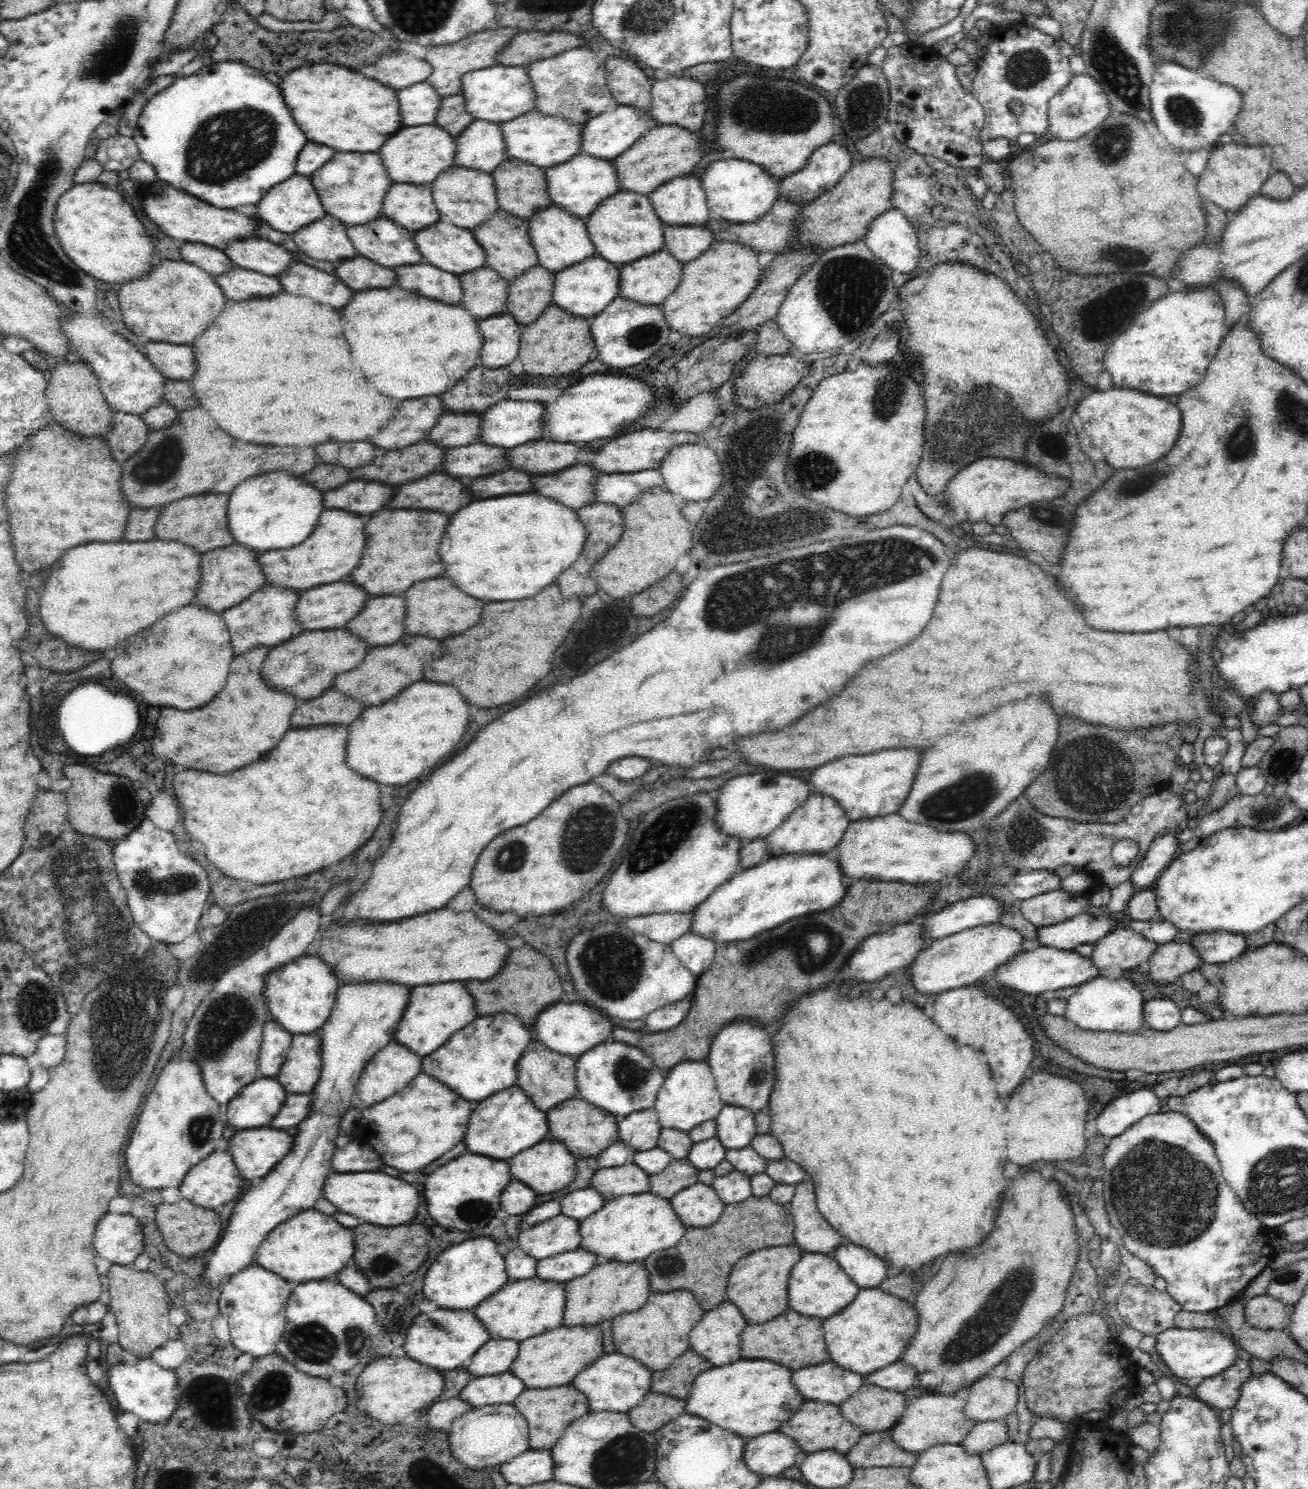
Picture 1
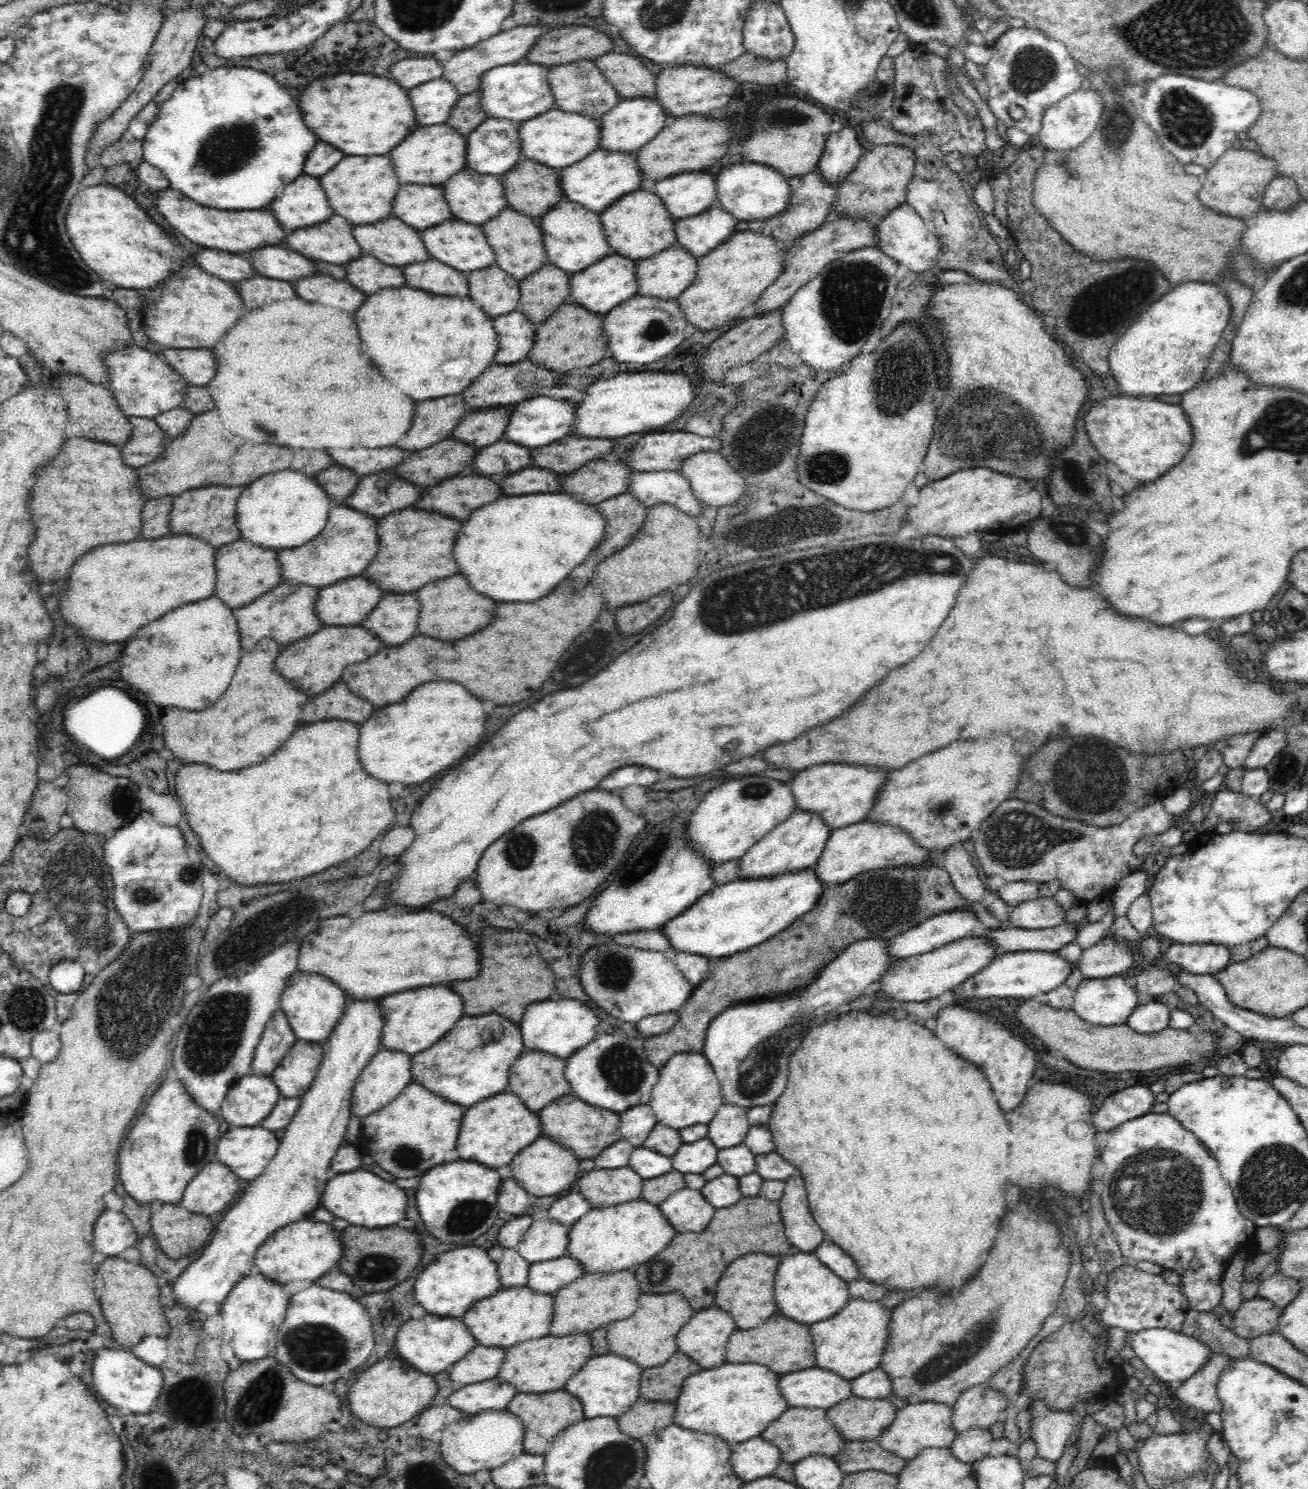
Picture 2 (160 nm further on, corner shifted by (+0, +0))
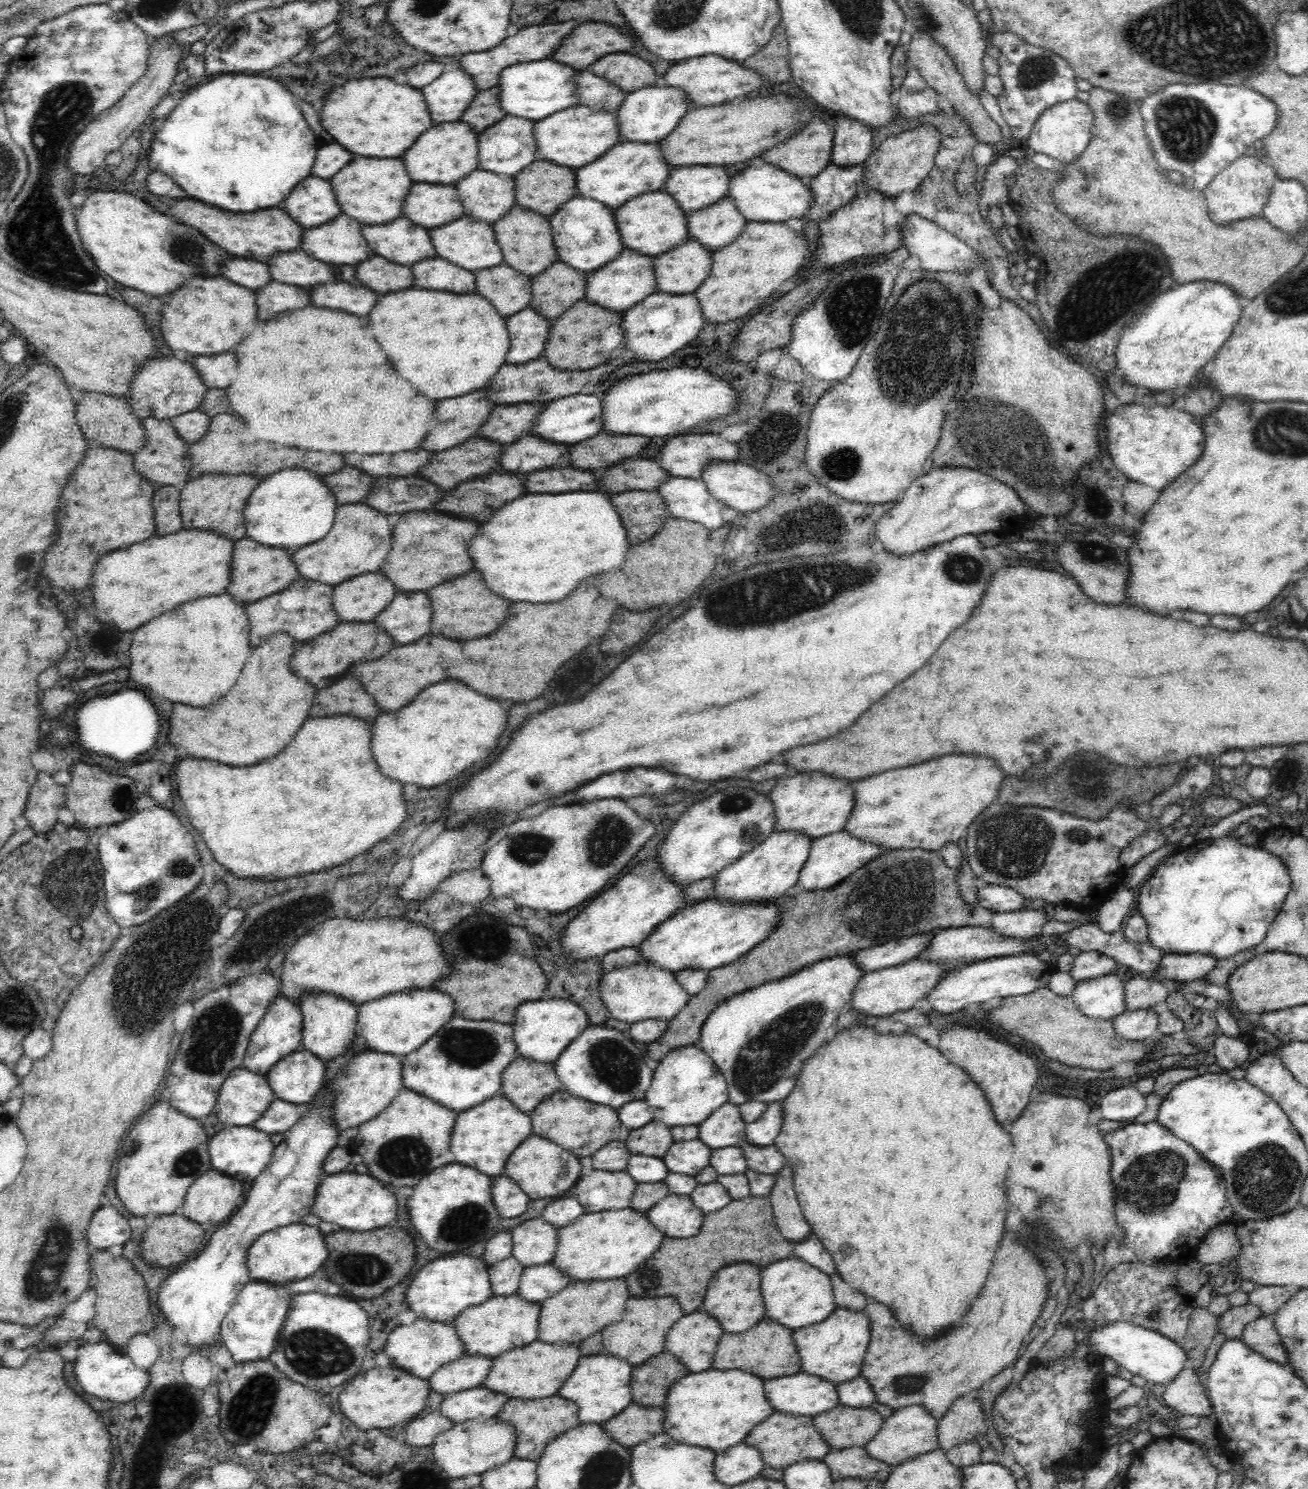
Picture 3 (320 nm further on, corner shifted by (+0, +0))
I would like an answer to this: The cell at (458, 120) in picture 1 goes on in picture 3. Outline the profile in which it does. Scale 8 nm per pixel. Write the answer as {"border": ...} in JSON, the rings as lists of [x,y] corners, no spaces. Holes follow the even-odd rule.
{"border":[[[499,87],[480,91],[474,102],[464,111],[461,121],[470,124],[478,133],[500,122],[500,119],[508,115],[500,105],[500,92]]]}

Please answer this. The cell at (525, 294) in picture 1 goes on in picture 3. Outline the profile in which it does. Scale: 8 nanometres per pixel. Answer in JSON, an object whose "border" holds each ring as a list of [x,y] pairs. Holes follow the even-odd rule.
{"border":[[[561,260],[533,277],[532,300],[529,308],[542,318],[553,320],[585,298],[587,274]]]}

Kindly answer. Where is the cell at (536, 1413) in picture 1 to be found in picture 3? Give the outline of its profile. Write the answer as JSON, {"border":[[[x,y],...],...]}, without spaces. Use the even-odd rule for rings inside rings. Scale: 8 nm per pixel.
{"border":[[[551,1396],[539,1399],[509,1399],[497,1414],[498,1420],[502,1423],[512,1424],[514,1429],[514,1452],[513,1457],[519,1459],[538,1460],[546,1446],[552,1439],[564,1434],[570,1428],[576,1428],[578,1422],[578,1411],[572,1402],[560,1396]]]}

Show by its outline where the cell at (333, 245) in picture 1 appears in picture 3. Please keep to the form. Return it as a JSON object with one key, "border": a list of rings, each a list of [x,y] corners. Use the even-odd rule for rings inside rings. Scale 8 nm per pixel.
{"border":[[[346,214],[326,222],[324,226],[304,232],[302,250],[316,260],[332,264],[360,264],[372,254],[362,236],[362,226]]]}

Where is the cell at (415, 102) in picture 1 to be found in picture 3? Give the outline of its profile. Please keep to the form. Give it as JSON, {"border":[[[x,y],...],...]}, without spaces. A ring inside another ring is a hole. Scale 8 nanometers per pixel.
{"border":[[[462,68],[442,73],[421,91],[426,98],[426,104],[430,108],[431,119],[434,120],[434,123],[460,121],[464,111],[470,107],[480,92],[477,90],[473,78]]]}

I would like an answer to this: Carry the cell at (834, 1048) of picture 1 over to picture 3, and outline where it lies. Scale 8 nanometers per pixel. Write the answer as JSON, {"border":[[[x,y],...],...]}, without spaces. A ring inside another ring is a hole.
{"border":[[[853,1026],[839,1029],[835,1035],[835,1039],[830,1043],[825,1043],[819,1049],[820,1050],[818,1050],[810,1060],[804,1062],[800,1074],[797,1076],[795,1088],[792,1089],[788,1098],[783,1100],[784,1126],[782,1126],[782,1132],[780,1132],[774,1141],[774,1145],[778,1147],[778,1150],[785,1156],[791,1166],[793,1187],[794,1192],[796,1193],[798,1206],[804,1215],[806,1222],[810,1225],[810,1232],[814,1233],[814,1235],[820,1239],[820,1242],[824,1245],[824,1249],[830,1253],[832,1261],[835,1262],[836,1273],[838,1273],[838,1276],[840,1276],[840,1279],[842,1279],[846,1285],[852,1287],[852,1290],[864,1295],[864,1297],[870,1296],[870,1298],[874,1298],[876,1303],[888,1307],[888,1309],[894,1313],[894,1317],[896,1317],[896,1321],[900,1323],[900,1326],[916,1335],[916,1337],[920,1337],[920,1339],[924,1339],[924,1341],[937,1339],[944,1330],[948,1330],[953,1325],[952,1322],[960,1320],[960,1318],[970,1310],[970,1306],[972,1306],[970,1300],[974,1300],[974,1298],[980,1294],[982,1284],[986,1282],[986,1276],[988,1276],[988,1272],[990,1272],[990,1268],[992,1268],[994,1254],[996,1254],[996,1250],[998,1250],[998,1246],[1000,1246],[1000,1240],[1002,1240],[1002,1236],[1004,1236],[1004,1220],[1006,1220],[1006,1212],[1009,1211],[1006,1210],[1006,1208],[1008,1208],[1006,1204],[1012,1205],[1012,1202],[1008,1200],[1008,1186],[1006,1186],[1006,1180],[1008,1180],[1012,1168],[1016,1168],[1014,1165],[1008,1165],[1010,1164],[1010,1158],[1012,1158],[1012,1152],[1014,1152],[1014,1146],[1012,1146],[1012,1142],[1010,1142],[1010,1136],[1008,1136],[1006,1132],[1002,1132],[1002,1126],[994,1120],[994,1114],[992,1114],[992,1110],[990,1110],[990,1106],[988,1106],[988,1100],[984,1098],[982,1090],[972,1082],[972,1078],[970,1078],[964,1070],[960,1070],[958,1066],[948,1064],[948,1060],[946,1060],[944,1056],[940,1056],[938,1050],[933,1049],[926,1041],[923,1041],[912,1034],[906,1033],[902,1034],[902,1036],[890,1034],[883,1036],[872,1028]]]}

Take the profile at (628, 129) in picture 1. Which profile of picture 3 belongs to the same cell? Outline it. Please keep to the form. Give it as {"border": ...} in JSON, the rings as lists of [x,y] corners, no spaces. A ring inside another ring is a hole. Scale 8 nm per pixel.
{"border":[[[659,82],[654,86],[635,89],[627,94],[624,104],[616,110],[621,138],[632,142],[663,141],[692,108],[681,88]]]}

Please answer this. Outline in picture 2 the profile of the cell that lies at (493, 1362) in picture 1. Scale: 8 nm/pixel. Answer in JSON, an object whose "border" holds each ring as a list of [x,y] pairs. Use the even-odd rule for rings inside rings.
{"border":[[[476,1345],[468,1354],[445,1370],[452,1384],[461,1388],[496,1377],[504,1358],[504,1349]]]}

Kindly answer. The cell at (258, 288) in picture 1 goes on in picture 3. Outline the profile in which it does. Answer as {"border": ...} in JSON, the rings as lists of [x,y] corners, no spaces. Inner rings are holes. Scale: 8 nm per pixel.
{"border":[[[273,280],[268,286],[264,286],[264,290],[256,292],[256,306],[258,318],[268,320],[286,310],[302,310],[310,306],[310,296],[298,286],[288,286]]]}

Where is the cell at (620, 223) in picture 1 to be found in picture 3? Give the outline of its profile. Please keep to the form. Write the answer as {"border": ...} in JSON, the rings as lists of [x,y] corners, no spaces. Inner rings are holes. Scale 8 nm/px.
{"border":[[[665,190],[646,193],[624,203],[614,210],[618,232],[625,248],[635,250],[646,256],[656,257],[664,254],[689,239],[687,215],[676,199]]]}

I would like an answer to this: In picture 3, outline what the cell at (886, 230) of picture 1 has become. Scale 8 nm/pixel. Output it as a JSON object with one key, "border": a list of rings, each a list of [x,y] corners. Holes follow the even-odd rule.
{"border":[[[916,213],[909,215],[901,226],[901,238],[903,238],[903,244],[909,253],[912,256],[918,256],[923,270],[932,270],[932,272],[956,272],[956,270],[960,270],[960,272],[967,274],[978,268],[983,268],[990,280],[994,277],[993,266],[989,264],[989,260],[981,252],[970,248],[947,230],[941,229],[936,223],[918,217]]]}

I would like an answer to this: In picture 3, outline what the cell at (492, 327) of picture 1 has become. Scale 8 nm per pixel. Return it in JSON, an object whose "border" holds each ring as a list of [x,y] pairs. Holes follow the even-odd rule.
{"border":[[[532,308],[513,314],[507,320],[510,348],[507,362],[510,365],[524,364],[540,358],[548,340],[550,320],[542,318]]]}

